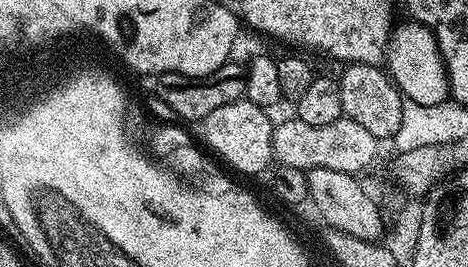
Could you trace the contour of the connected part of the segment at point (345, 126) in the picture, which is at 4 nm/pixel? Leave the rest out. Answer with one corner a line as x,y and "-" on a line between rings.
290,116
287,122
278,122
272,136
272,148
274,149
273,161
283,166
300,168
301,170
315,170
316,168
332,168
332,172
344,172
345,174
361,175
361,170
366,170
374,162
378,154
380,140
367,132
356,120
348,117
340,117
332,124
304,124
297,116

